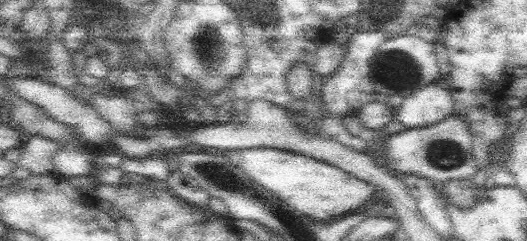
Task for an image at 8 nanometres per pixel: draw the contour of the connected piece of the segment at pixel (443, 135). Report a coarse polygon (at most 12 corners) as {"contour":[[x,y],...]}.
{"contour":[[469,119],[386,136],[394,174],[472,179]]}

